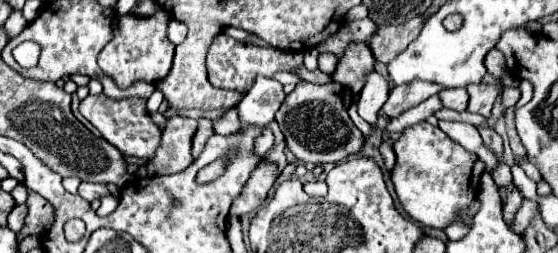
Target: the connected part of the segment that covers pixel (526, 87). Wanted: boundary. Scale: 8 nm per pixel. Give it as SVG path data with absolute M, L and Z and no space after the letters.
M520 80L519 89L521 91L521 98L519 99L518 103L515 105L515 110L528 103L533 96L533 86L529 81Z

